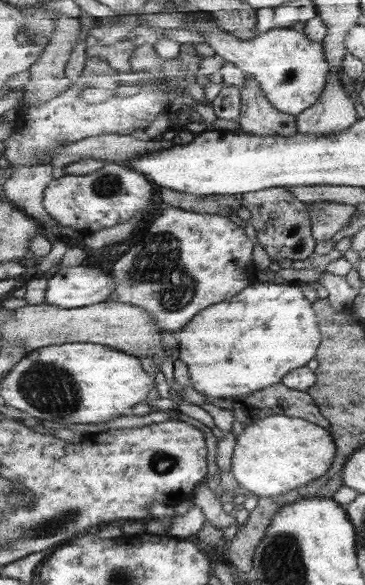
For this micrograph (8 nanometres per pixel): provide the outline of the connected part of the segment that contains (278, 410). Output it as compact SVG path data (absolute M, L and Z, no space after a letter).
M280 382L276 385L271 385L267 388L257 389L255 392L244 397L212 397L204 395L207 403L211 403L222 409L229 409L234 415L234 419L243 423L244 426L252 425L259 419L264 419L272 415L283 415L288 417L302 417L308 421L316 422L316 425L324 426L326 429L331 429L331 421L328 421L321 412L320 406L315 402L315 399L304 390L297 390L284 383Z

